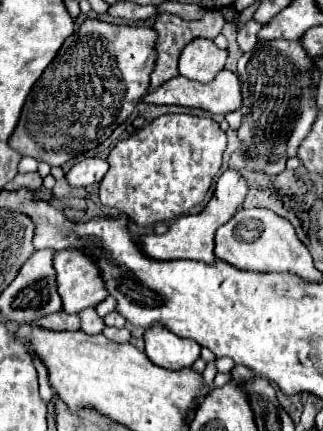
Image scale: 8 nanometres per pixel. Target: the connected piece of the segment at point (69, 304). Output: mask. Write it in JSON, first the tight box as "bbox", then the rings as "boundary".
{"bbox":[53,249,107,313],"boundary":[[[75,249],[55,253],[53,267],[57,271],[57,289],[67,313],[79,313],[99,305],[107,295],[107,287],[97,263]]]}

